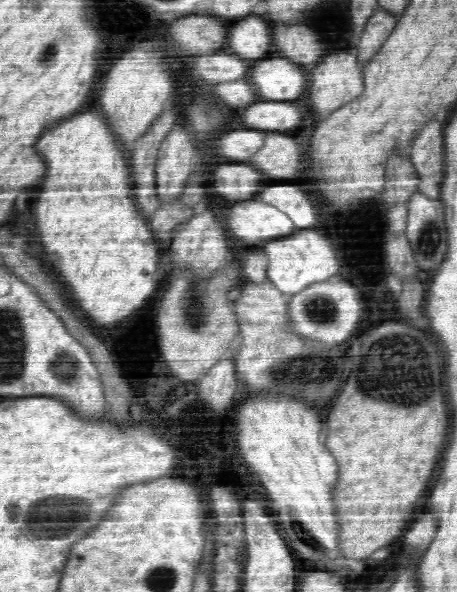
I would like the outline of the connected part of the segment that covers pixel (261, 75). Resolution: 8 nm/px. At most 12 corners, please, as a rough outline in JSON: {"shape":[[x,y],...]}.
{"shape":[[286,58],[256,63],[244,79],[264,101],[290,101],[309,74]]}

